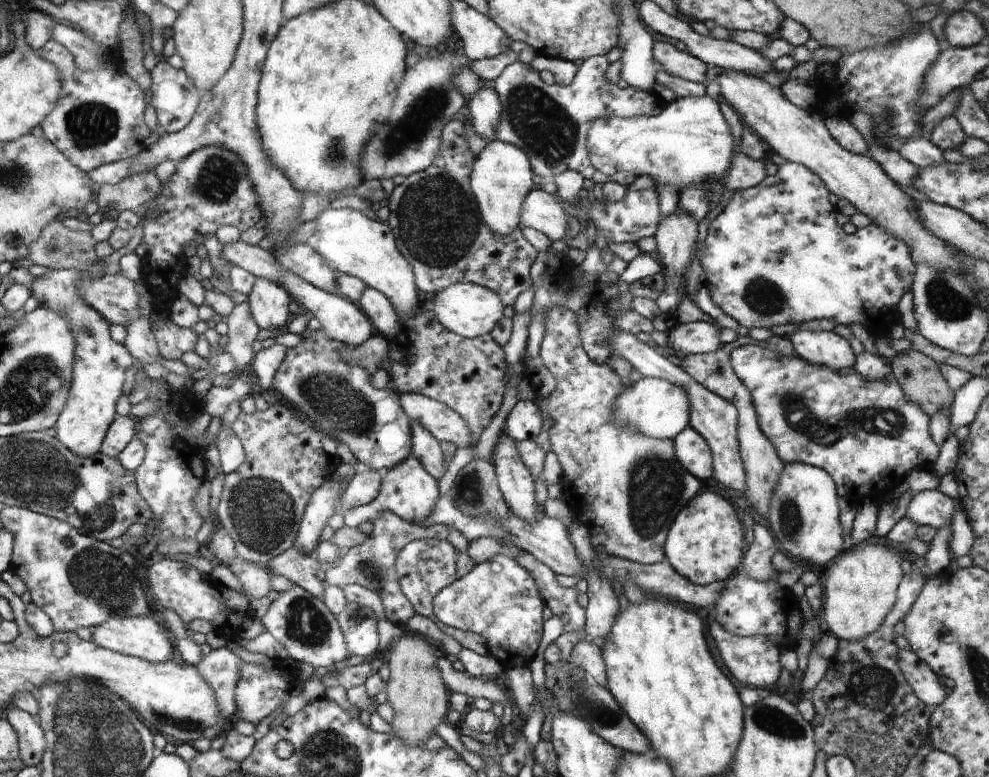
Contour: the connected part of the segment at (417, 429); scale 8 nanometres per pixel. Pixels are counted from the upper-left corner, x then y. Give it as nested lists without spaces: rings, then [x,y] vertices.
[[[411,422],[411,426],[414,433],[414,444],[411,446],[413,457],[420,460],[424,470],[434,480],[440,480],[447,471],[440,441],[436,440],[428,429],[420,426],[420,422]]]

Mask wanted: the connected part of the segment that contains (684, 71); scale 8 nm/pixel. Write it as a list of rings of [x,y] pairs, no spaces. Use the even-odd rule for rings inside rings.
[[[656,42],[654,46],[655,64],[678,78],[704,84],[707,76],[707,66],[694,55],[678,50],[674,45],[667,42]]]

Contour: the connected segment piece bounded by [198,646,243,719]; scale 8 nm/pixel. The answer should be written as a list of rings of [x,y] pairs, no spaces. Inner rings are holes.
[[[224,646],[218,650],[212,649],[198,666],[206,682],[214,688],[224,718],[232,718],[237,711],[236,698],[242,662],[234,650]]]

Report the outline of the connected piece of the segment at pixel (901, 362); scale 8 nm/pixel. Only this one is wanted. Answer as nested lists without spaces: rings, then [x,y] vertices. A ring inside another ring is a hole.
[[[905,349],[902,352],[896,353],[896,356],[891,359],[891,373],[894,378],[899,379],[900,386],[904,389],[904,394],[916,402],[931,419],[936,412],[940,410],[948,410],[952,408],[952,402],[955,401],[955,393],[948,386],[947,380],[940,372],[939,364],[934,362],[932,358],[928,358],[925,354],[914,349]]]

